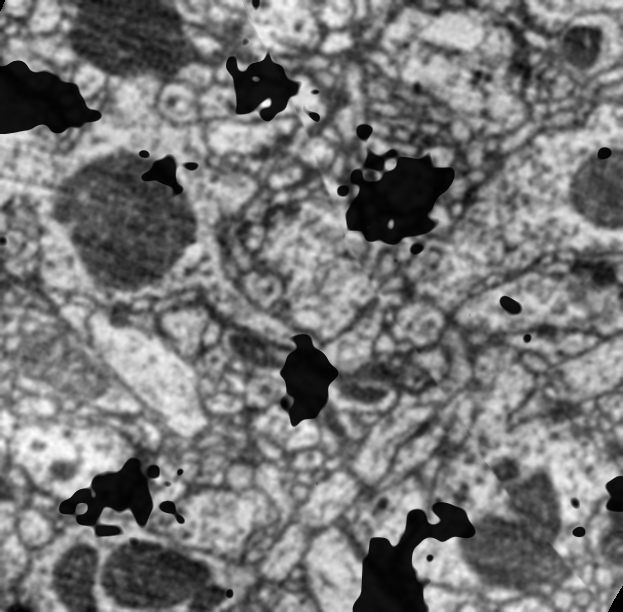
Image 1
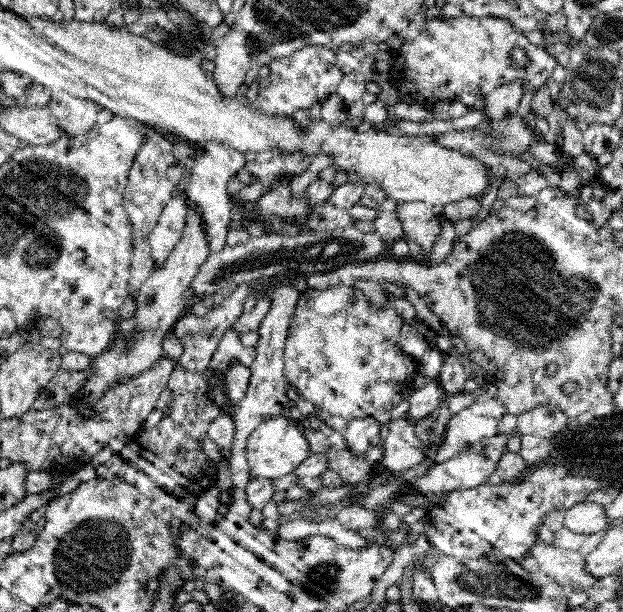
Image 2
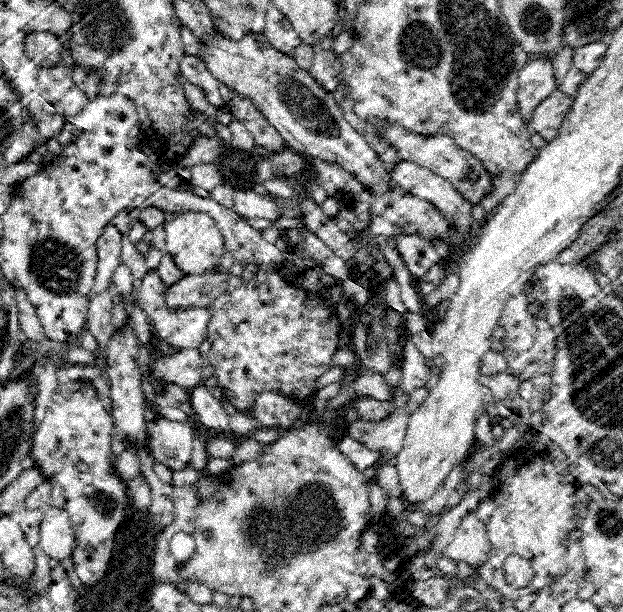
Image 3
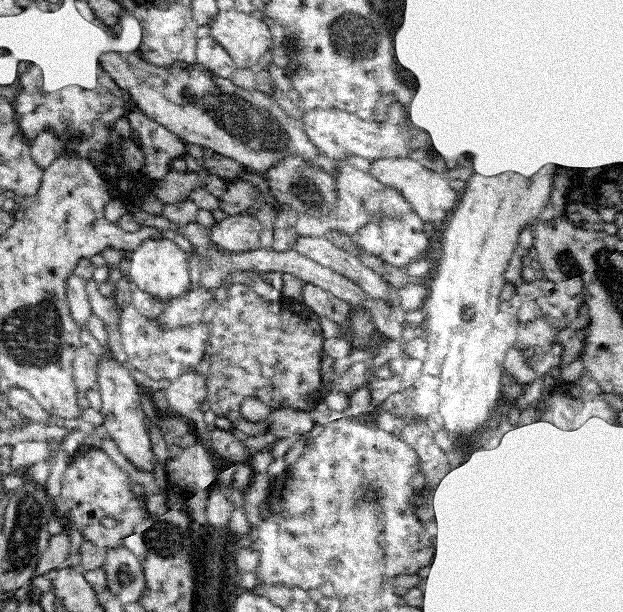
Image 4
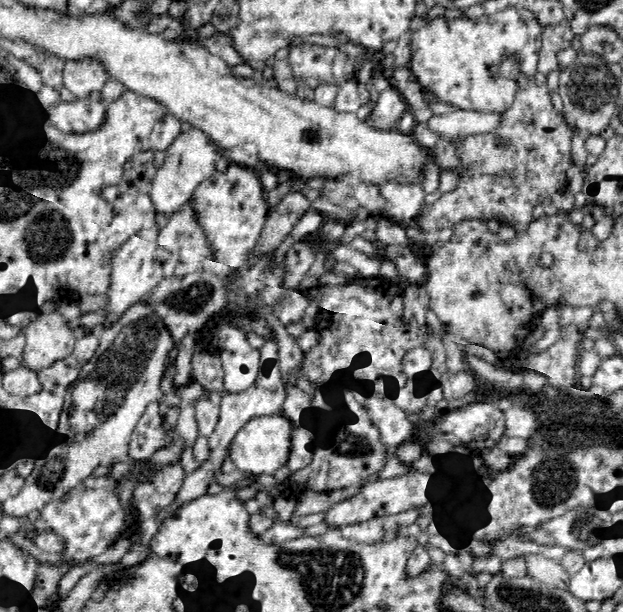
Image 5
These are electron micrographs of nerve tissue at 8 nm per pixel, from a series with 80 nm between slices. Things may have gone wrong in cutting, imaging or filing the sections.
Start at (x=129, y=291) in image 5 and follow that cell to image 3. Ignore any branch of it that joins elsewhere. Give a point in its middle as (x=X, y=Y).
(x=440, y=155)

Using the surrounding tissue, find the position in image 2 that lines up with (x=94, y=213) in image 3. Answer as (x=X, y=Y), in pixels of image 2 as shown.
(x=265, y=550)

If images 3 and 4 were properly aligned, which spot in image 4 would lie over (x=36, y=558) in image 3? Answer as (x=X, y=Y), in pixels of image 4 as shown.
(x=109, y=607)

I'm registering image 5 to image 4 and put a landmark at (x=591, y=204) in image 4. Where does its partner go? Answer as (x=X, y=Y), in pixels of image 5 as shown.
(x=210, y=5)

